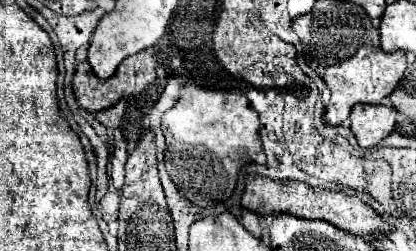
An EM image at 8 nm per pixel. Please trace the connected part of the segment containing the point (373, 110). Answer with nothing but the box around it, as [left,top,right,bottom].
[351,104,397,148]

